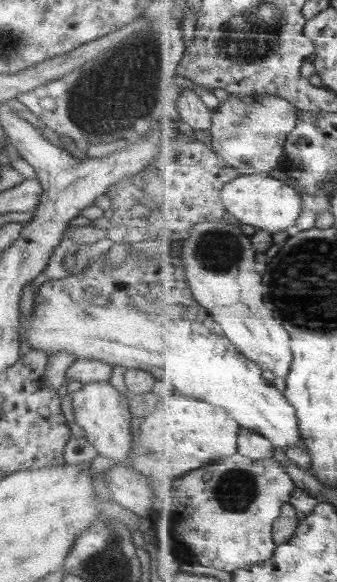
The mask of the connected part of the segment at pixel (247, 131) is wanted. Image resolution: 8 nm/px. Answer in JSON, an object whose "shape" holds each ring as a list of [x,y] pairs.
{"shape":[[[265,94],[252,98],[229,95],[226,100],[212,109],[214,124],[209,131],[212,136],[212,147],[221,159],[229,164],[229,167],[238,169],[241,176],[263,174],[272,169],[282,169],[286,167],[284,145],[289,133],[295,129],[298,110],[289,100],[274,95]]]}

